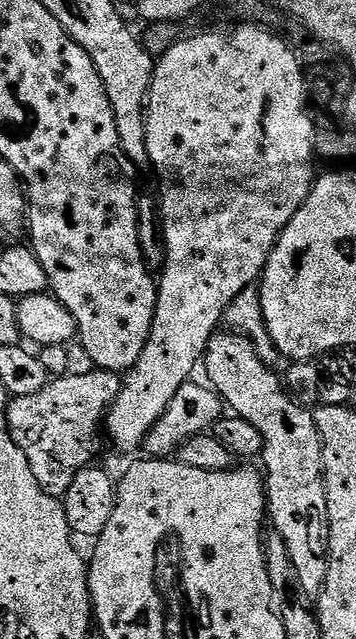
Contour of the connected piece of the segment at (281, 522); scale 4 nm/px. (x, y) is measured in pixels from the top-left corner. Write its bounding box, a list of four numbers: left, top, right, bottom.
[204,331,330,595]

